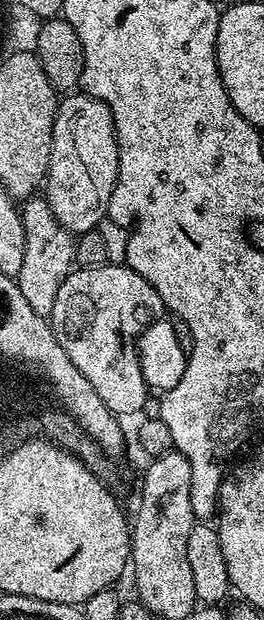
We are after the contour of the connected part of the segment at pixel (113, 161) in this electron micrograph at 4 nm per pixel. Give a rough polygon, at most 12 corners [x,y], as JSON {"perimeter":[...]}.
{"perimeter":[[64,95],[45,199],[73,234],[107,216],[119,147],[109,106]]}

